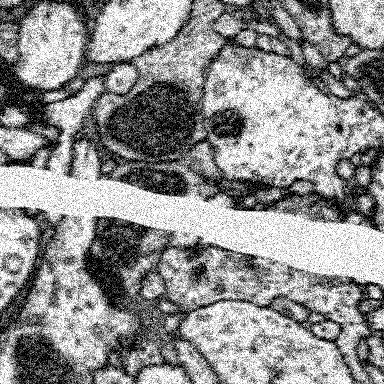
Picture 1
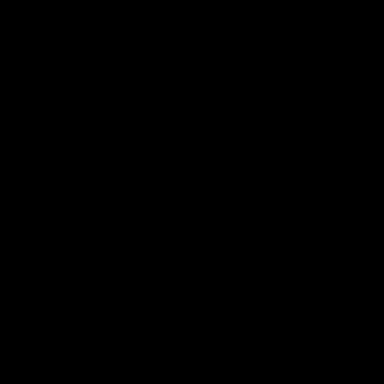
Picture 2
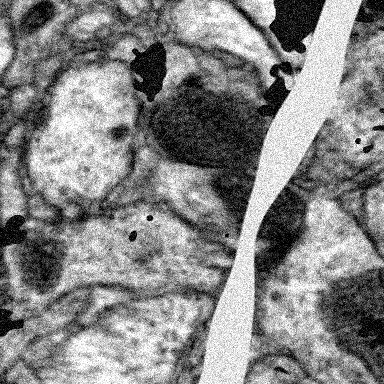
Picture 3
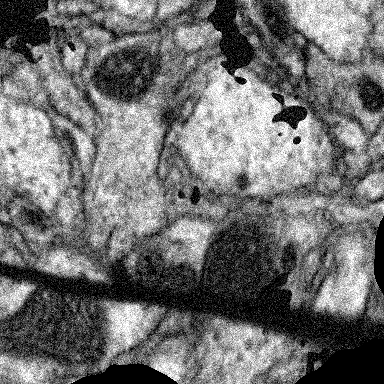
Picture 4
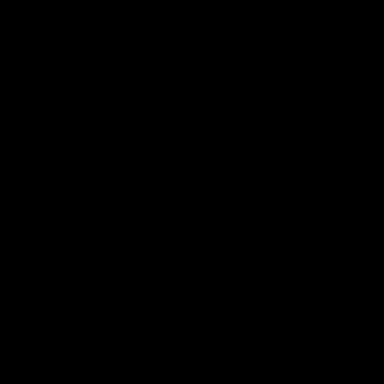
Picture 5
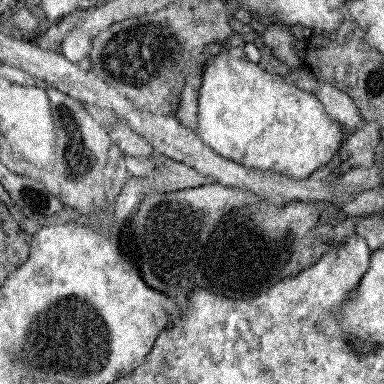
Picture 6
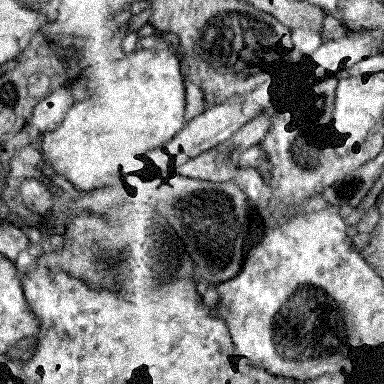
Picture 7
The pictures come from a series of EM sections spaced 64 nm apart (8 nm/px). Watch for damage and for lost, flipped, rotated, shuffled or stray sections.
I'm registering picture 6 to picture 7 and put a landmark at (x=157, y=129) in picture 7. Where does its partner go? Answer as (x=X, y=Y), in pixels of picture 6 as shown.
(x=225, y=139)

